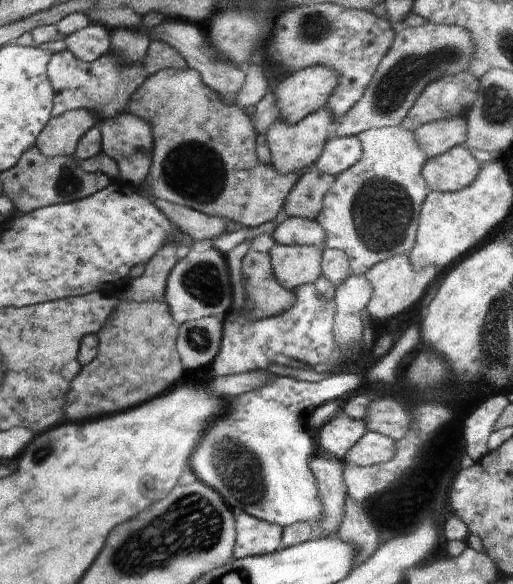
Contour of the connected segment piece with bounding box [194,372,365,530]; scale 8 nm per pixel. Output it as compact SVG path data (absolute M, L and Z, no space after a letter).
M353 373L333 374L318 382L298 382L291 377L273 376L273 380L259 389L241 394L232 400L232 416L224 416L212 432L208 432L208 440L198 448L194 468L198 477L208 483L216 492L224 492L224 500L232 508L240 508L244 513L270 524L290 527L296 523L308 523L318 530L318 525L325 518L325 506L320 498L319 484L312 472L310 454L312 454L312 438L308 432L308 418L300 414L312 414L326 400L338 400L360 388L365 376Z

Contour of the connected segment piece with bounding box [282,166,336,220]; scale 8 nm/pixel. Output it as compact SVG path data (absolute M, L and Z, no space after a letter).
M316 166L308 168L295 184L283 204L283 217L304 217L310 220L323 210L324 195L334 184L336 176L320 172Z

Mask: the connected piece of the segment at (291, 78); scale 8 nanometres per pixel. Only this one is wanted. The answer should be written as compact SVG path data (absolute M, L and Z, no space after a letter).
M314 65L286 76L273 91L279 106L279 120L296 124L306 116L318 111L328 104L333 92L339 86L340 80L341 74L326 65Z

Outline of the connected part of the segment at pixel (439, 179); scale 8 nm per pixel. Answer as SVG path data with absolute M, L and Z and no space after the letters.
M456 145L442 155L428 158L422 173L433 191L454 192L470 187L480 171L480 164L468 147Z

